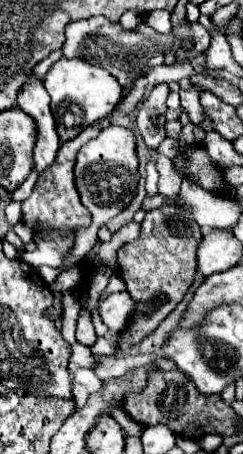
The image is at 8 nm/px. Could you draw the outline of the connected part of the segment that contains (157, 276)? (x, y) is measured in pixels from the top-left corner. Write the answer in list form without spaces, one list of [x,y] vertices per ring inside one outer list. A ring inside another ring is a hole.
[[[165,205],[161,209],[149,211],[145,221],[141,223],[141,237],[131,243],[125,243],[119,249],[117,259],[121,267],[121,277],[125,277],[127,291],[131,293],[131,297],[139,301],[129,329],[119,337],[121,349],[129,349],[131,345],[141,343],[185,297],[187,289],[195,281],[197,247],[201,239],[201,227],[197,225],[187,207]]]

